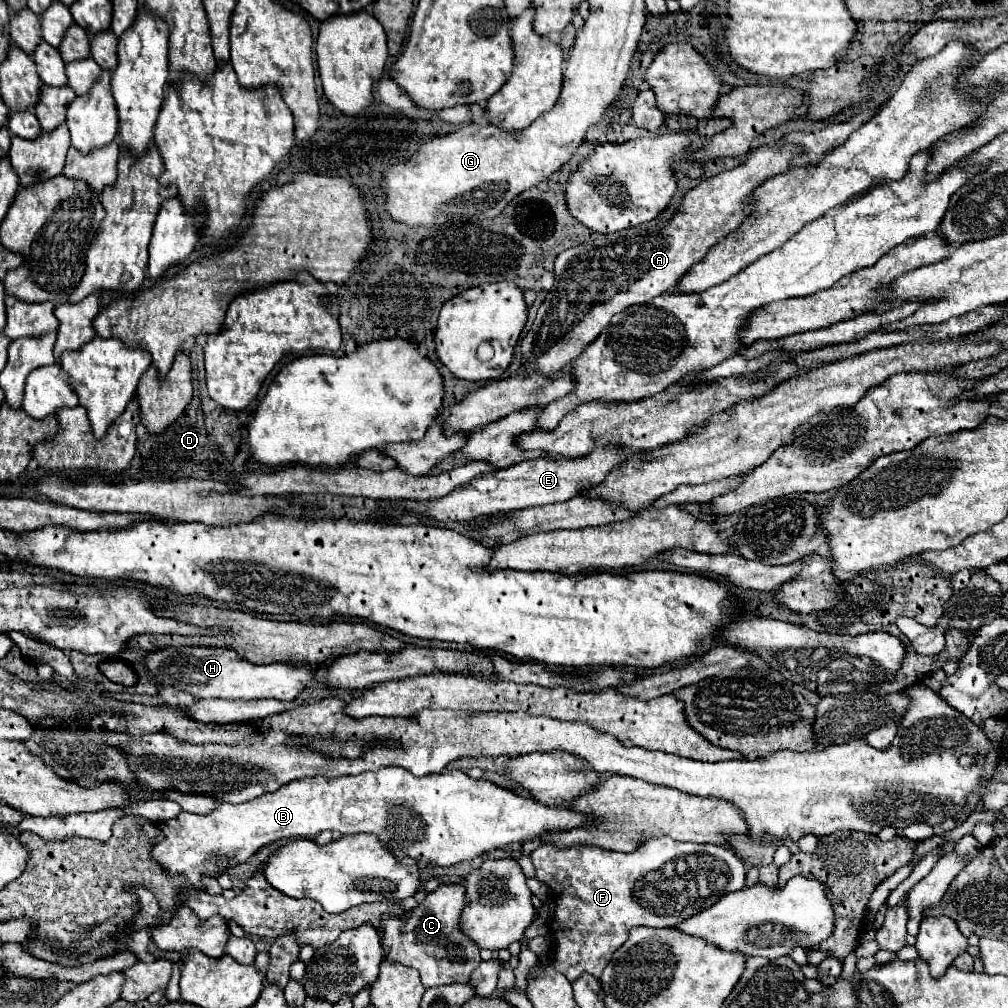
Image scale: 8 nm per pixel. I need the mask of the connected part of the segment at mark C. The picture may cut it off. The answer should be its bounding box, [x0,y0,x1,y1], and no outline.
[382,885,480,989]

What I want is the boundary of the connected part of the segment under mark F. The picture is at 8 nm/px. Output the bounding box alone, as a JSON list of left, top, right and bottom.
[530,837,746,983]

